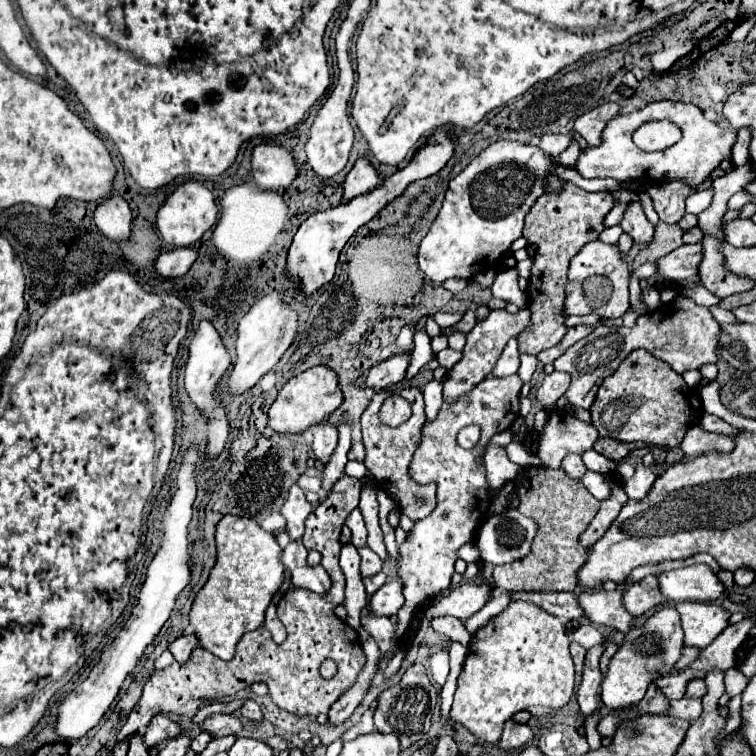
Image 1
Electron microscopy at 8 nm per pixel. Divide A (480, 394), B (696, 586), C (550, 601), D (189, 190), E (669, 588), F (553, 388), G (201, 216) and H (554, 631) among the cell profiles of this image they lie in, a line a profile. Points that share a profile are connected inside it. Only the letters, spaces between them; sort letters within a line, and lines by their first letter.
A
B E
C
D G
F
H

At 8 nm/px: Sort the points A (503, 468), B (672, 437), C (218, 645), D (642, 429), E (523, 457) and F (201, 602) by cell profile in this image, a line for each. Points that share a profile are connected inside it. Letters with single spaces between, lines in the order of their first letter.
A
B D
C F
E

